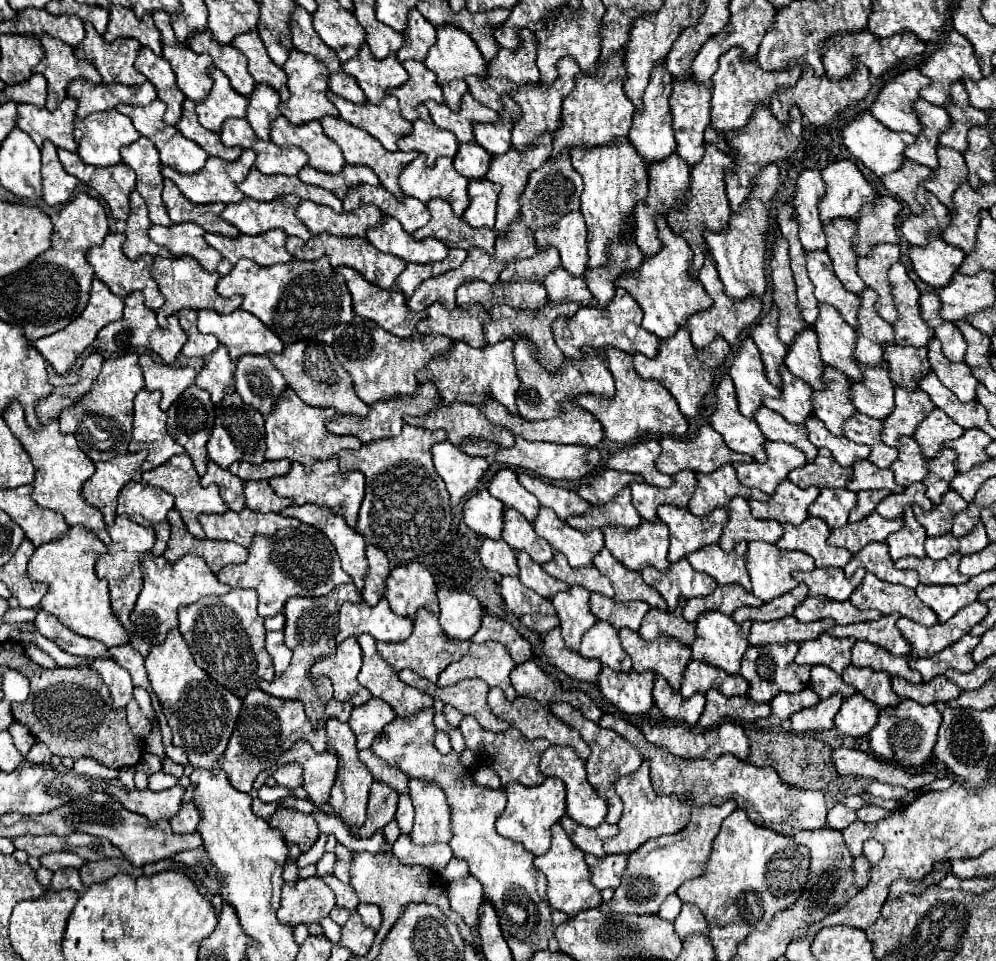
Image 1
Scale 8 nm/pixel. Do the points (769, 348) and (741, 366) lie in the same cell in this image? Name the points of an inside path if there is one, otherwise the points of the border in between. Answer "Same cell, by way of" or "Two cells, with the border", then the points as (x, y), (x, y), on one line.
Two cells, with the border (749, 336), (760, 350), (760, 357), (762, 358), (767, 378), (772, 382), (772, 385), (781, 388)

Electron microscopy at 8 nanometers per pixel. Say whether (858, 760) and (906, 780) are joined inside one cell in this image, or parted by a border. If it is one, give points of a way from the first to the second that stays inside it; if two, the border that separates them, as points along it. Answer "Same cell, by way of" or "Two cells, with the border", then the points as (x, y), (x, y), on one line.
Same cell, by way of (869, 770)

